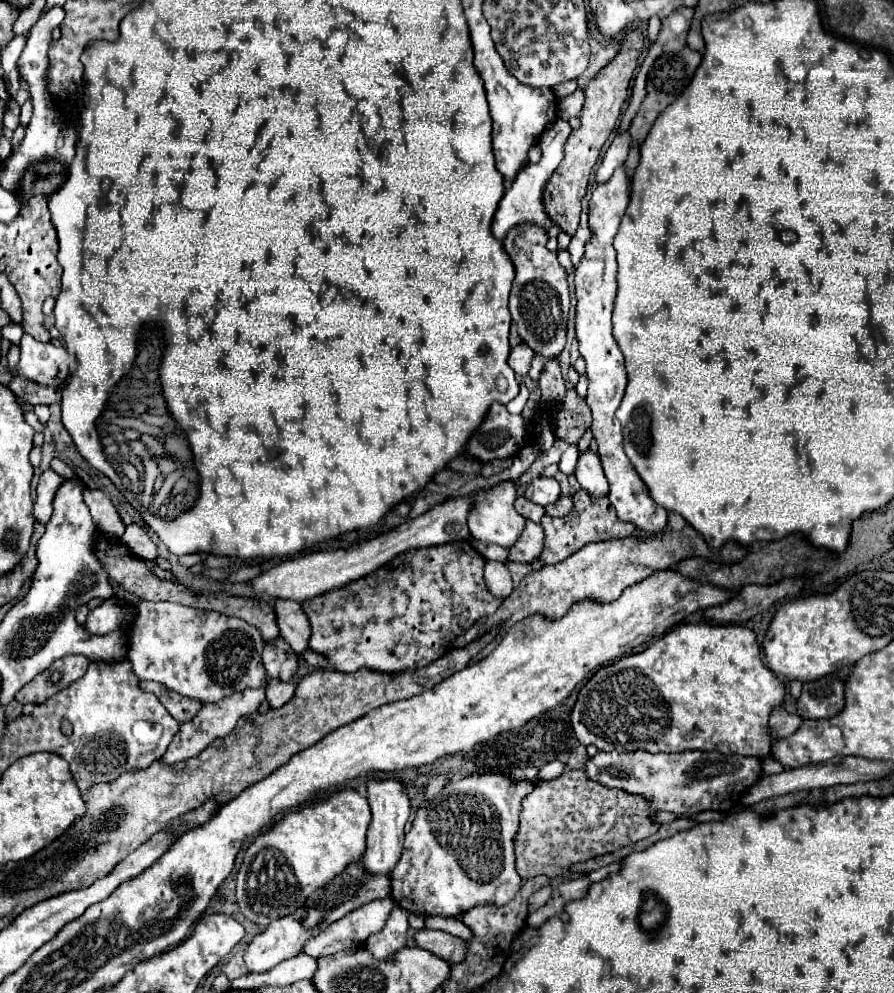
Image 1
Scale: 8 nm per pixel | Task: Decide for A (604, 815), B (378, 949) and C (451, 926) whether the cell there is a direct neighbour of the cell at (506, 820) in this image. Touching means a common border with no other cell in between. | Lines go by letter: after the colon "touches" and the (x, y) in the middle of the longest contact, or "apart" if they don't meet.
A: touches (516, 833)
B: touches (402, 908)
C: touches (441, 916)

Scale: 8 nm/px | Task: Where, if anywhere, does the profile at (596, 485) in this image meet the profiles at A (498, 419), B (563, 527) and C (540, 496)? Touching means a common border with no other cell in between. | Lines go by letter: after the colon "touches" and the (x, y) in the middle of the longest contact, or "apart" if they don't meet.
A: apart
B: touches (591, 495)
C: apart

